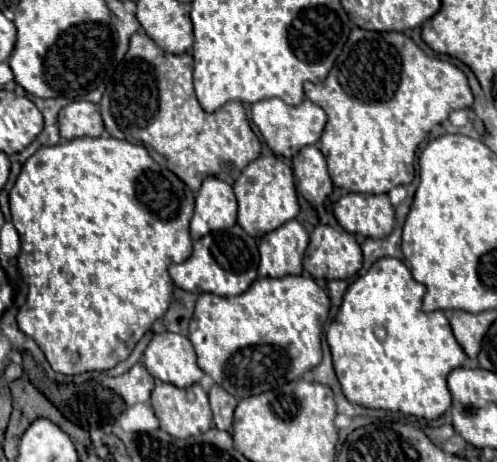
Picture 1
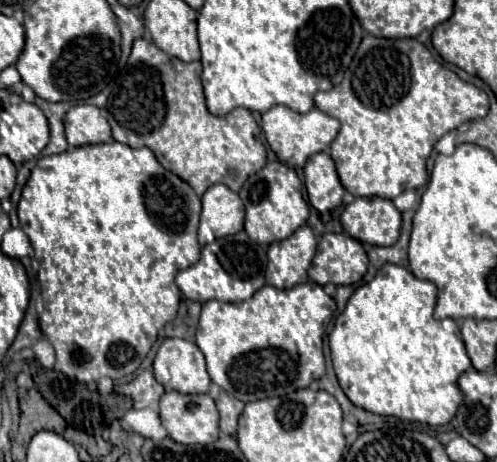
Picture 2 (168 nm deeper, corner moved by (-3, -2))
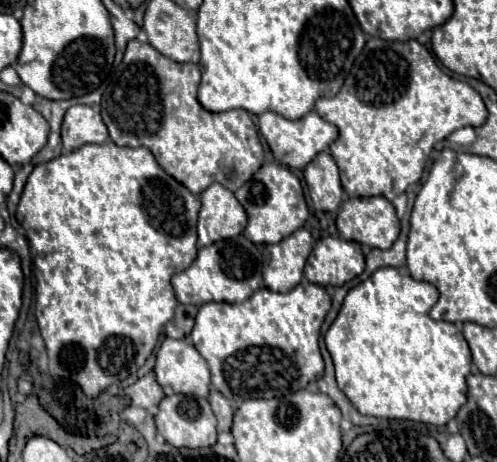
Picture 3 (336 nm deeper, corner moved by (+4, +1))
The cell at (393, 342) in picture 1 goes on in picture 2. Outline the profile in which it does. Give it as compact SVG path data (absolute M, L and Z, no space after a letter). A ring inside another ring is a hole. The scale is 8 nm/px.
M385 264L369 284L363 284L353 292L347 308L335 320L333 332L329 334L329 346L339 384L355 406L373 414L397 416L401 420L425 422L431 426L447 424L455 416L463 402L457 378L471 366L471 360L459 338L457 322L451 318L433 318L435 298L437 286L433 282L419 280L397 264Z

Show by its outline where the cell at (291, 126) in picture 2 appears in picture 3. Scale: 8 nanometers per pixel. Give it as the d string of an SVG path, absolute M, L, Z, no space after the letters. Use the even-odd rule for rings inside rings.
M266 111L258 117L258 121L260 121L258 123L260 133L266 139L266 143L270 145L274 159L282 165L288 165L290 169L304 169L304 165L308 165L308 161L312 161L312 157L316 157L316 153L328 149L338 137L338 129L332 123L324 121L316 111L308 113L306 117L302 117L298 121L288 121L272 111Z

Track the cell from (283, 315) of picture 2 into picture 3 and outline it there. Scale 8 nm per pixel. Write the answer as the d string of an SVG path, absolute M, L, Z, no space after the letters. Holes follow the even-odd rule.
M300 283L288 293L276 293L266 287L258 289L244 303L206 303L196 315L192 329L192 343L198 353L208 361L212 385L228 399L240 403L246 399L272 399L286 397L304 389L310 381L324 375L324 361L320 355L320 327L330 311L330 295L316 283Z

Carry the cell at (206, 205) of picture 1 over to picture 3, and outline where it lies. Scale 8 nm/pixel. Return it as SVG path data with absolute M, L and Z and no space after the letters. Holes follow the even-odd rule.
M212 183L201 197L197 220L197 247L238 237L246 225L244 207L236 201L234 193L220 183Z

